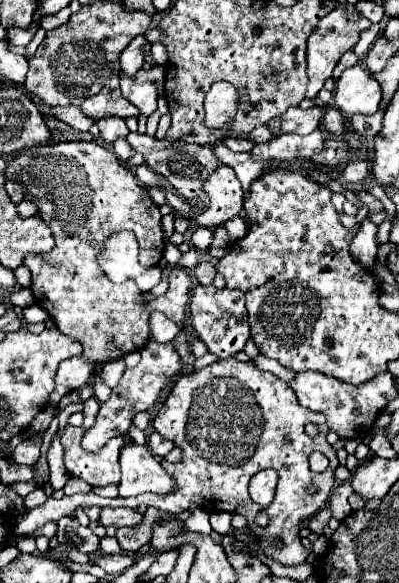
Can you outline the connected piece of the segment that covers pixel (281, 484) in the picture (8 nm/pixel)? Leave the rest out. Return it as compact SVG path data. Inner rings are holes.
M236 359L216 361L200 371L188 373L176 381L166 403L152 421L154 429L174 441L183 451L180 463L162 463L162 467L172 475L176 491L172 495L144 493L138 497L100 497L96 493L78 493L62 499L50 497L44 505L24 511L16 523L16 535L32 535L36 529L44 527L48 521L58 521L64 515L72 515L78 507L158 507L170 513L186 511L196 499L206 511L228 511L242 513L248 517L250 531L262 539L264 553L282 565L304 563L308 553L300 543L298 531L300 523L316 515L328 501L336 479L334 471L338 467L336 451L326 441L328 425L324 415L300 407L292 387L268 371L260 371L252 361L240 363ZM306 423L318 425L318 435L310 437L304 431ZM312 451L320 451L328 457L330 467L324 473L314 473L310 469L308 457ZM262 469L278 471L278 489L274 501L264 509L254 503L248 495L248 481L254 473ZM316 485L318 491L312 495L308 487ZM266 511L268 525L256 525L256 515ZM276 543L282 543L280 547Z

